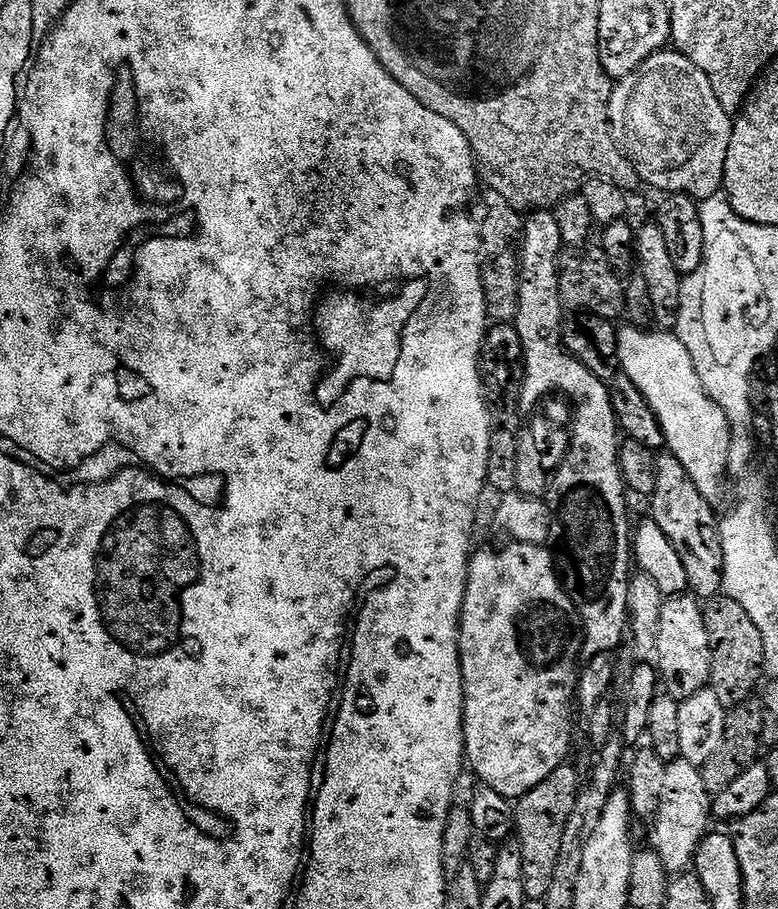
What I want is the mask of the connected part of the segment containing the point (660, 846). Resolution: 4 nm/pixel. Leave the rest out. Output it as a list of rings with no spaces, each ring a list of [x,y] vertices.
[[[677,759],[677,764],[669,763],[668,777],[664,797],[661,802],[661,808],[656,814],[654,825],[656,829],[652,832],[651,847],[656,850],[658,856],[662,858],[662,864],[670,874],[687,873],[693,867],[696,859],[696,852],[700,849],[700,843],[704,841],[705,836],[709,835],[710,827],[708,823],[713,823],[712,815],[713,797],[708,791],[708,787],[702,782],[702,774],[700,769],[696,768],[691,762],[686,759]]]

